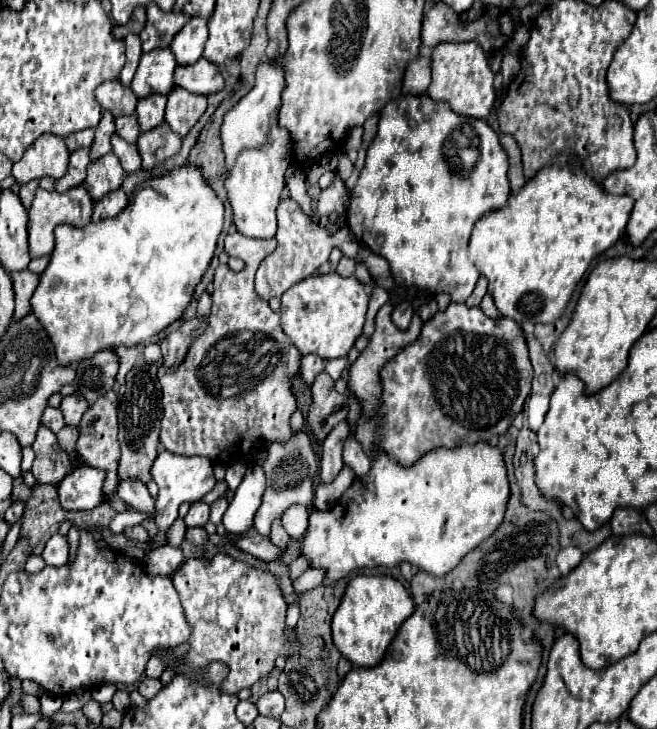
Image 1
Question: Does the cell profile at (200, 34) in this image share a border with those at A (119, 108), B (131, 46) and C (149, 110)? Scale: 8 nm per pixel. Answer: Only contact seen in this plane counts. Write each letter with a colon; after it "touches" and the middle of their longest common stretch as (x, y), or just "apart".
A: apart
B: apart
C: apart

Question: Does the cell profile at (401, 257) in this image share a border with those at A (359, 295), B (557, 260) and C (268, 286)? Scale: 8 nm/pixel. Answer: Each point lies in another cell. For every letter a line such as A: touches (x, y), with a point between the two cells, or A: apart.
A: apart
B: touches (471, 231)
C: touches (354, 235)

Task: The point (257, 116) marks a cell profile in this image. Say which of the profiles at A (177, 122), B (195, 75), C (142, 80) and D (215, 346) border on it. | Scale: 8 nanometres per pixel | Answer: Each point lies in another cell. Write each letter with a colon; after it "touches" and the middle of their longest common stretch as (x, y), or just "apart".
A: apart
B: apart
C: apart
D: touches (252, 237)

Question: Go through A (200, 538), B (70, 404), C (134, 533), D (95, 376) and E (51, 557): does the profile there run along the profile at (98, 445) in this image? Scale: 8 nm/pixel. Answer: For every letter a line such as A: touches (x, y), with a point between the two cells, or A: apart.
A: apart
B: touches (83, 415)
C: apart
D: touches (101, 395)
E: apart

